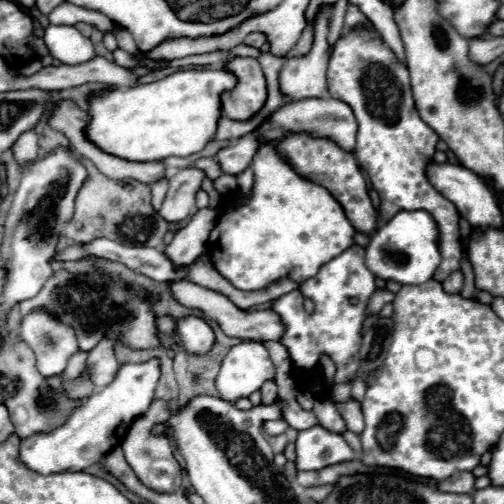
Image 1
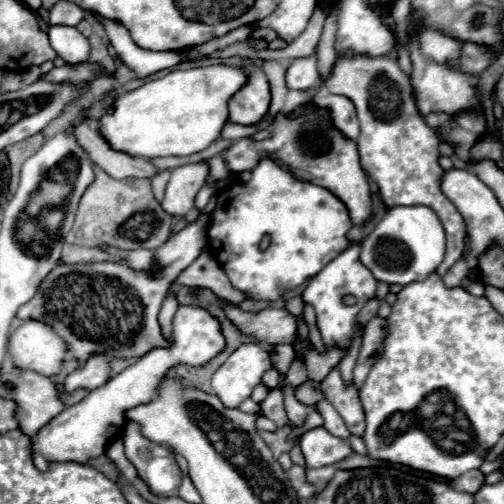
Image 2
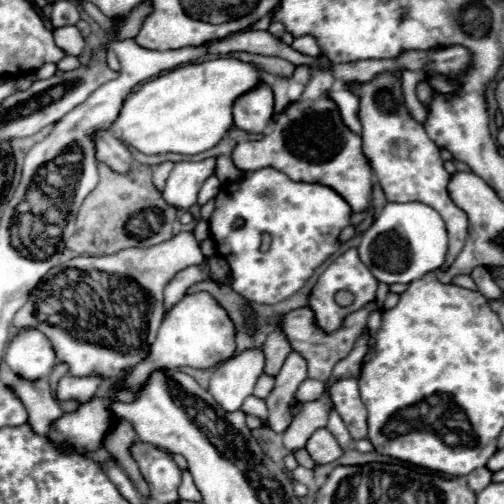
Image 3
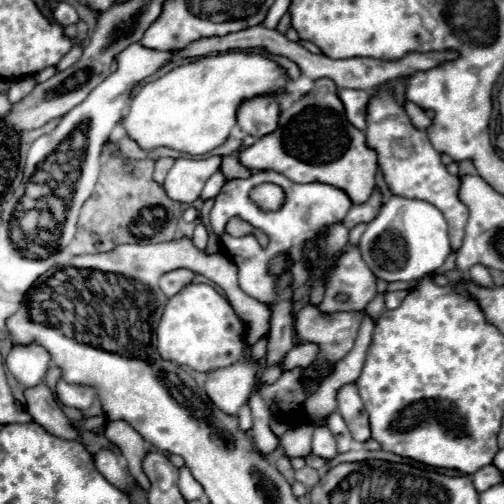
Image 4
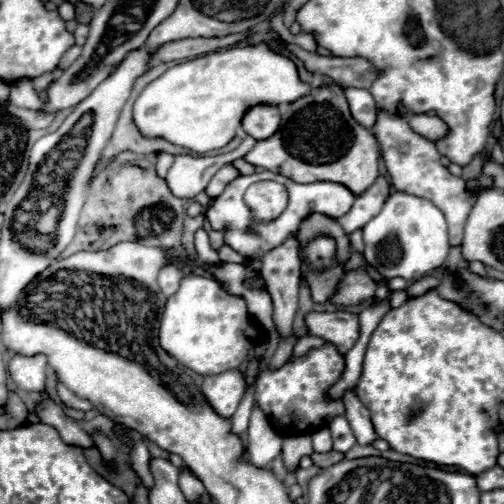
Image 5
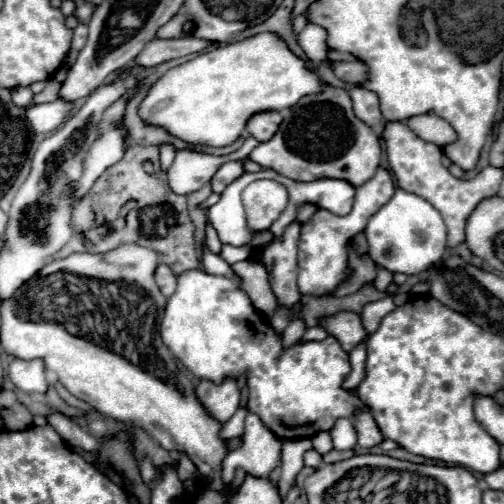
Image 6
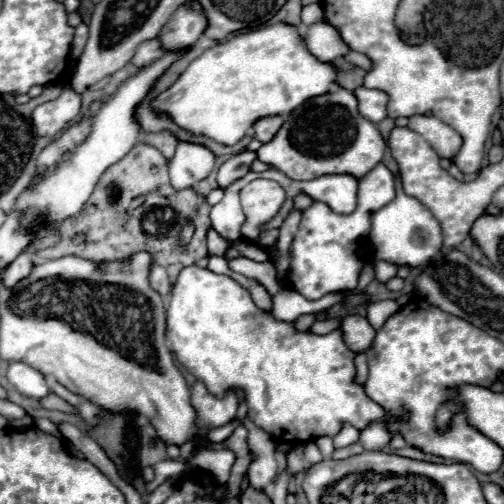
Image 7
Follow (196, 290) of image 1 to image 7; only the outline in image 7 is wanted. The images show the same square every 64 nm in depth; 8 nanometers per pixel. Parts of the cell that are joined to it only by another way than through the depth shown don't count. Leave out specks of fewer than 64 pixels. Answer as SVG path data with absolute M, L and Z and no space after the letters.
M350 314L342 320L342 330L344 330L344 340L348 348L354 352L366 352L372 346L372 340L376 338L376 330L372 324L358 314Z

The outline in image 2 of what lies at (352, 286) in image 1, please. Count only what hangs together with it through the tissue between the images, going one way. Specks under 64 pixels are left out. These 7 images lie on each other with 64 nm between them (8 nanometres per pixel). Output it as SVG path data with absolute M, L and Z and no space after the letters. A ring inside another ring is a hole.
M352 244L350 248L346 248L340 256L336 256L330 264L326 264L306 286L300 302L298 298L288 300L286 310L290 314L294 314L298 318L298 334L300 334L300 342L294 346L296 356L300 356L300 350L310 345L308 340L308 325L303 318L303 304L312 304L316 310L316 320L318 320L318 328L322 334L322 340L328 348L332 346L344 346L348 348L352 342L352 334L354 334L354 326L356 326L356 314L360 312L360 308L376 296L376 284L378 280L372 276L372 272L368 272L368 268L364 268L364 264L360 264L360 246ZM352 294L356 298L356 304L346 306L342 304L342 296Z

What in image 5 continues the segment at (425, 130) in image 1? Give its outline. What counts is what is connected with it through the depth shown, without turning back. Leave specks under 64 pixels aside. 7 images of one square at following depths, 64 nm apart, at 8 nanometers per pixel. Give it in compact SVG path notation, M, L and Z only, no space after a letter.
M378 110L378 122L372 128L376 132L376 138L382 148L382 156L392 180L392 186L400 192L408 192L420 198L430 200L434 206L438 206L448 222L448 236L450 236L450 246L462 244L462 234L464 234L464 224L466 218L476 202L476 190L468 188L468 184L462 178L452 176L442 164L440 164L440 152L436 150L436 144L422 138L420 134L412 132L408 122L402 116L390 116L384 110Z

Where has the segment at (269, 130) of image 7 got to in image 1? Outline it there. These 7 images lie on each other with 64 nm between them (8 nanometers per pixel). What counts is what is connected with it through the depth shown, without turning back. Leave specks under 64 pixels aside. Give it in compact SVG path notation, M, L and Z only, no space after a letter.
M234 58L226 68L238 76L238 86L222 94L222 112L230 120L250 120L262 110L268 96L262 68L254 58Z

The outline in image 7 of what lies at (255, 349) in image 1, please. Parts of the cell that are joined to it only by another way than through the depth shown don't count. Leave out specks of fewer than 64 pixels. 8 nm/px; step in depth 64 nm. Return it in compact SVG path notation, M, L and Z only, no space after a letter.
M202 382L192 386L192 406L196 410L196 426L200 430L212 430L234 420L238 398L234 392L228 392L224 398L208 394Z

